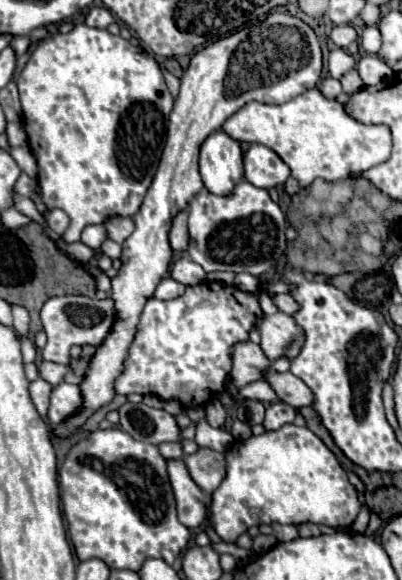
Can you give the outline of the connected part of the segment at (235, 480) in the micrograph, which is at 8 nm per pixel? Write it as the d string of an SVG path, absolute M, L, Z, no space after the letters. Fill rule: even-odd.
M285 424L279 430L251 436L247 442L237 440L227 448L225 460L227 476L211 494L213 528L225 542L237 542L241 534L259 522L351 526L361 510L347 472L341 468L333 452L305 426L299 428L295 424ZM251 508L263 512L259 522L249 516Z

